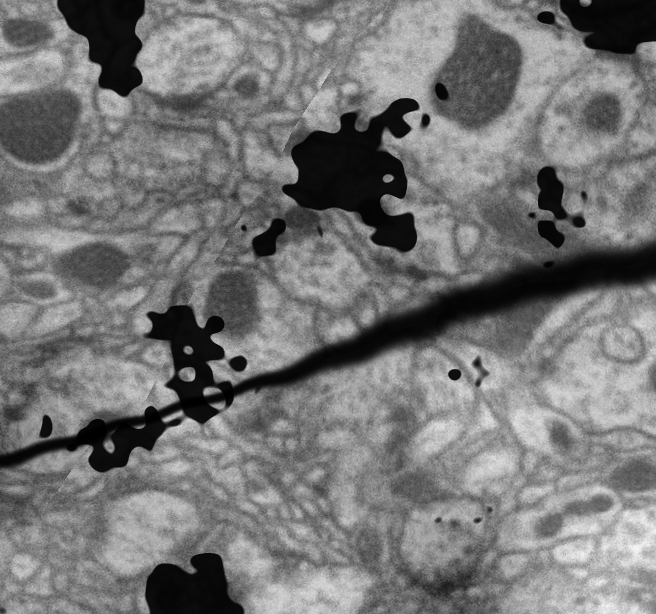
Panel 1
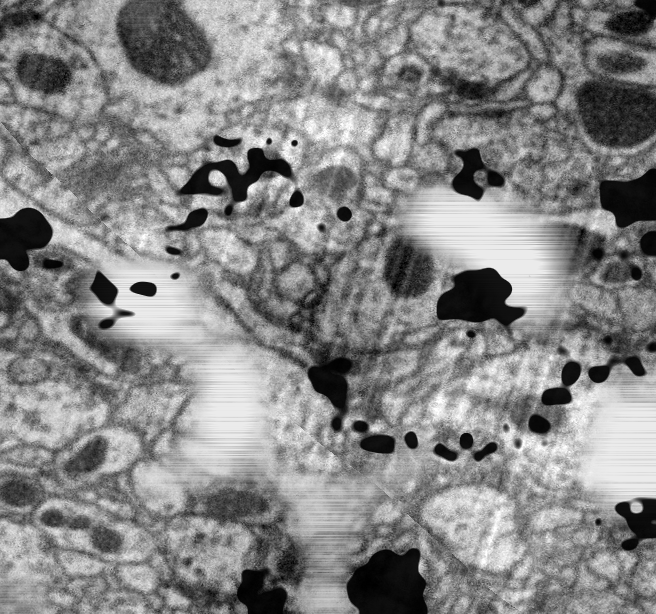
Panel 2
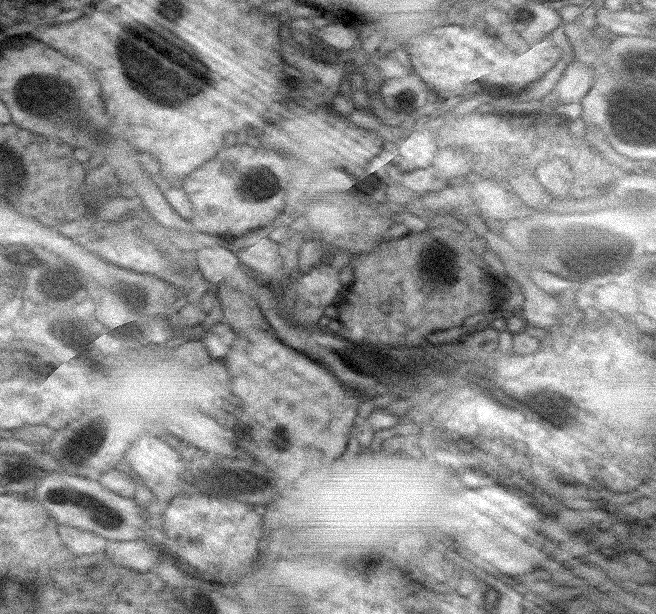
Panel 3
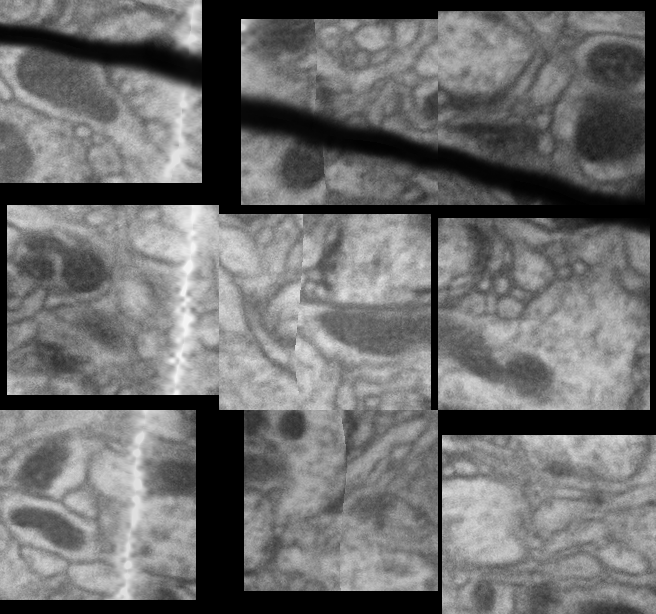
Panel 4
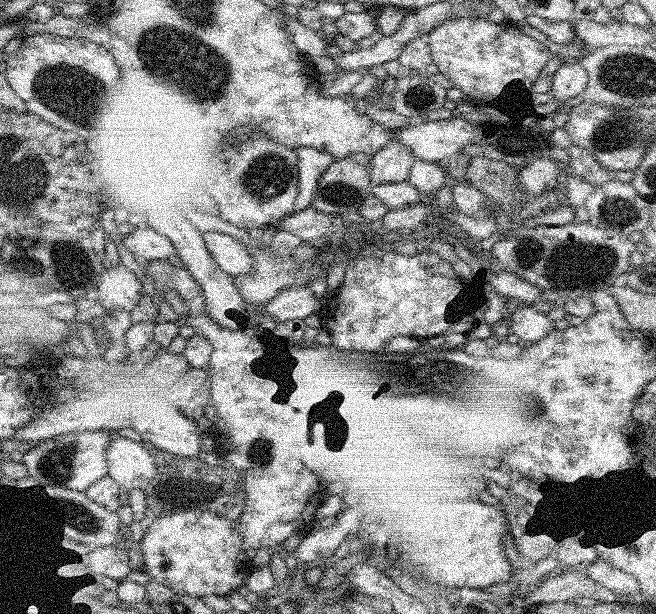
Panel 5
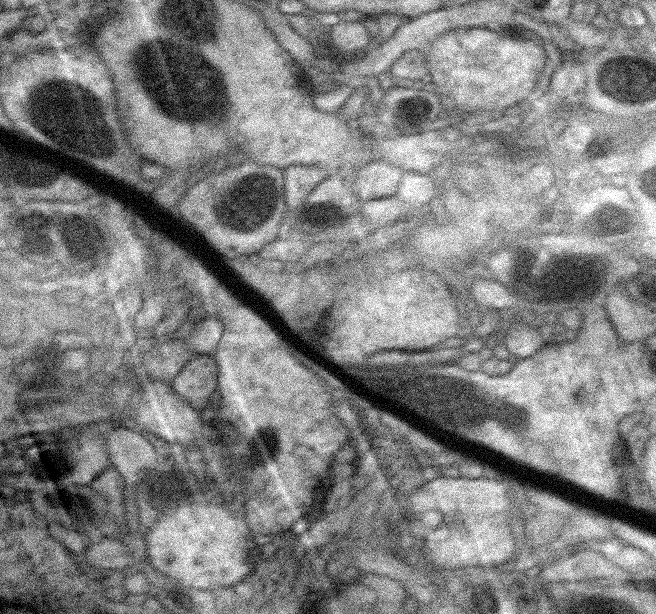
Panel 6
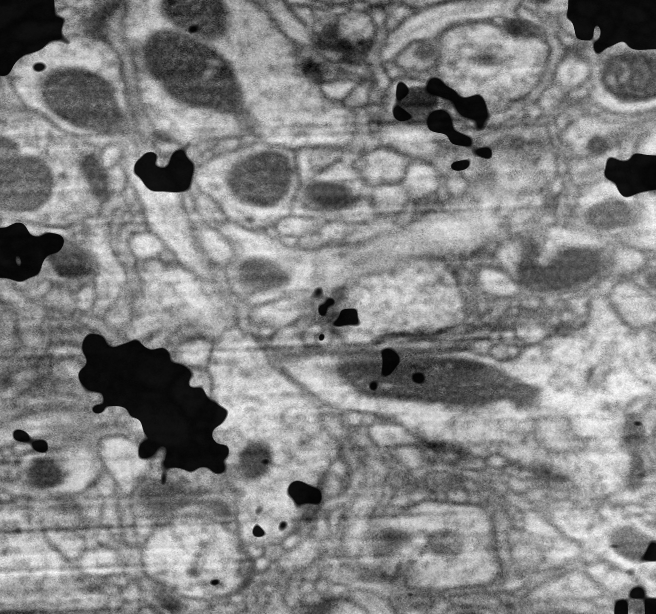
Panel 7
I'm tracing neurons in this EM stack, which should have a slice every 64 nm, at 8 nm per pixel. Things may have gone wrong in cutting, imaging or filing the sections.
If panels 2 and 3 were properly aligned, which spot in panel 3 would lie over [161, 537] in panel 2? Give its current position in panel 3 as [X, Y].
[164, 516]

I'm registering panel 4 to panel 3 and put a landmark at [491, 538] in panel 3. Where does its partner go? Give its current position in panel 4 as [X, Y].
[484, 527]

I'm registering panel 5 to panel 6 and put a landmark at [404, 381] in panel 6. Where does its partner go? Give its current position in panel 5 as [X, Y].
[413, 365]

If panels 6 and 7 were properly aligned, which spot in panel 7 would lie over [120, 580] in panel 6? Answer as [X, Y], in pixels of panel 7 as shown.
[115, 588]

